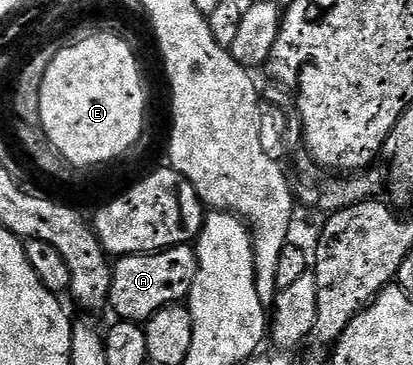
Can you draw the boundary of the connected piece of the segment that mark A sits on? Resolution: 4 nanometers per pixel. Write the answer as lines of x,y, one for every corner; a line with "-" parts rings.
190,244
160,249
158,253
136,253
118,258
111,270
109,309
116,313
116,318
146,323
157,310
166,305
186,302
198,266
199,260

